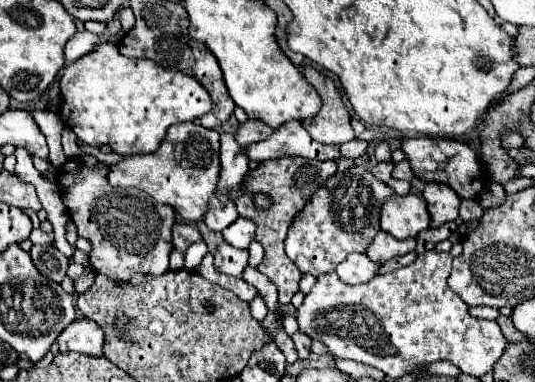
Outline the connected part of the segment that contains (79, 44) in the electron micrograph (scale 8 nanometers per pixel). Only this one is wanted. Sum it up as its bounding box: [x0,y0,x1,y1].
[65,31,99,61]

